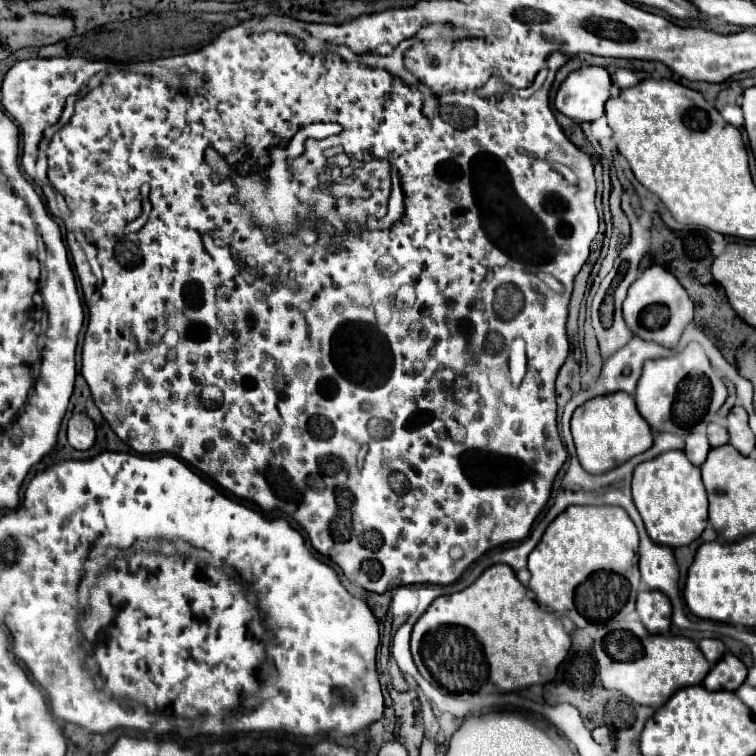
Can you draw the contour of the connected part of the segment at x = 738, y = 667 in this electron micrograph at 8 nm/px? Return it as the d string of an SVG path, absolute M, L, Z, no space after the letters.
M725 653L721 661L717 661L707 677L703 679L703 685L709 691L737 691L737 687L745 681L747 677L747 667L731 653Z

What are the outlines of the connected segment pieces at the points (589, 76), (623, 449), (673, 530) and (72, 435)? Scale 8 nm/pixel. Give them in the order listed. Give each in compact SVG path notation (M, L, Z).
M581 67L561 83L555 107L571 121L595 121L603 115L609 85L611 77L603 67Z
M623 391L601 395L579 405L571 419L571 433L581 467L587 473L605 473L609 469L615 469L629 457L635 457L637 453L643 453L653 445L651 429L639 415L633 395Z
M667 451L635 467L633 501L649 537L659 545L689 545L707 527L707 495L701 481L701 469L693 467L681 451Z
M77 413L69 419L67 439L73 449L87 451L95 443L95 425L85 413Z

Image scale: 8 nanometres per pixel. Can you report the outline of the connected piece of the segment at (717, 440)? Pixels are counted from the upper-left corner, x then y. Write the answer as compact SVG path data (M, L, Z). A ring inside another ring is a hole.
M709 423L707 425L707 439L711 443L711 447L719 447L719 445L725 445L729 441L729 435L727 435L727 429L719 423Z

